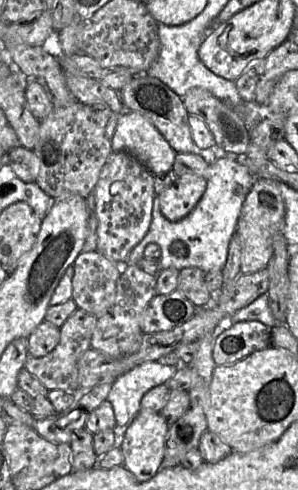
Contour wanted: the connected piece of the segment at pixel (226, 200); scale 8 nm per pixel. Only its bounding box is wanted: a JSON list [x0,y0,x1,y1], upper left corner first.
[126,154,256,273]

